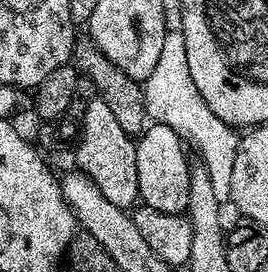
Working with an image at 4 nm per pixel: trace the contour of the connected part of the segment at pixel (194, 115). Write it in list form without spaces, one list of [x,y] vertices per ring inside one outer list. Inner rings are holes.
[[[173,28],[166,33],[163,52],[159,55],[159,61],[155,63],[155,72],[151,72],[151,76],[143,84],[143,89],[148,117],[154,123],[170,126],[182,139],[193,144],[201,153],[200,161],[211,176],[215,196],[219,196],[221,203],[228,203],[231,192],[231,168],[235,168],[239,134],[234,127],[219,120],[219,116],[215,116],[215,112],[207,108],[203,96],[199,96],[195,80],[191,80],[191,68],[187,68],[187,44],[180,29]]]

